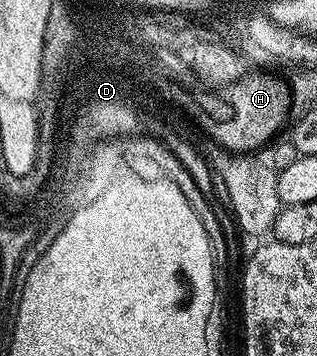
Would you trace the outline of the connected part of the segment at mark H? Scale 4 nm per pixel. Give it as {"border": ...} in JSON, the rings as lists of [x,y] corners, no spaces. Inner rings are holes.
{"border":[[[253,69],[250,75],[238,78],[233,86],[237,88],[237,99],[233,99],[233,119],[237,123],[221,123],[221,127],[213,127],[217,138],[212,142],[225,148],[226,151],[253,153],[265,146],[274,138],[273,135],[290,118],[293,106],[290,86],[284,78],[270,73],[265,69]]]}

